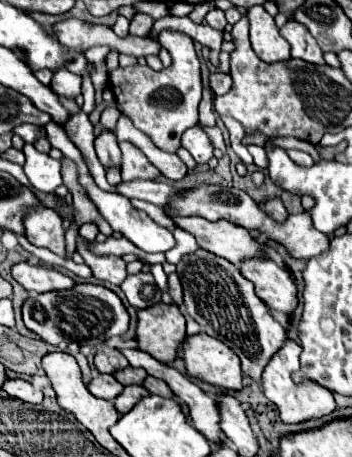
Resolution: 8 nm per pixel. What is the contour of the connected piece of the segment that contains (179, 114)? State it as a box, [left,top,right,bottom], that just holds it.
[111,30,201,152]

